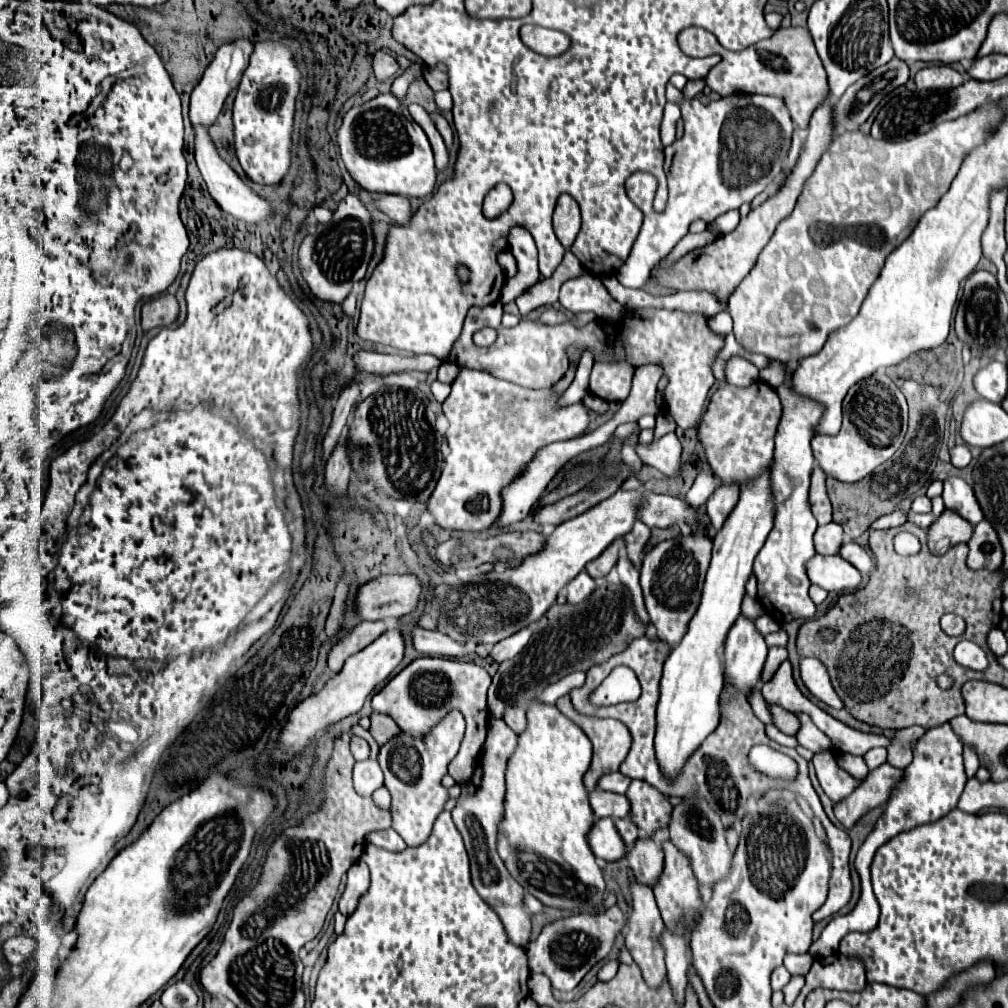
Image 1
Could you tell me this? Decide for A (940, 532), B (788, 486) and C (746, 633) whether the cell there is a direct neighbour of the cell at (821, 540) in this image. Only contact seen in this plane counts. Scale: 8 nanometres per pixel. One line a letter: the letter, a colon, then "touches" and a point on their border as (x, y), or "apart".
A: apart
B: touches (813, 541)
C: apart

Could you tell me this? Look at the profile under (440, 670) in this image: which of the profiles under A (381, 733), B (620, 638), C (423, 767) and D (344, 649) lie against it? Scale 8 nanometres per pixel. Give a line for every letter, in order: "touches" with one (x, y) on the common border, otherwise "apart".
A: touches (389, 716)
B: touches (486, 697)
C: touches (436, 724)
D: apart

